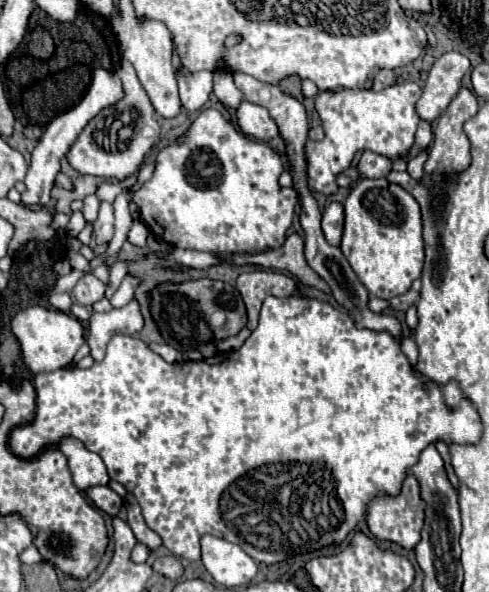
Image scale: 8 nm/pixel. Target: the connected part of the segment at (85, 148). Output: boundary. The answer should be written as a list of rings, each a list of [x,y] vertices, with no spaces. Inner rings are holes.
[[[123,61],[117,69],[117,75],[123,83],[123,99],[111,107],[105,107],[95,115],[87,127],[81,131],[77,141],[67,153],[69,163],[81,173],[81,175],[97,175],[97,177],[115,177],[125,179],[139,171],[145,155],[151,151],[155,141],[159,139],[159,123],[155,119],[153,103],[147,95],[147,91],[141,87],[135,69],[131,63]],[[105,131],[105,133],[99,133]]]

